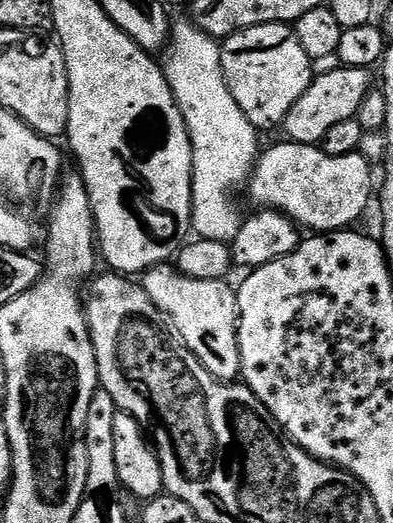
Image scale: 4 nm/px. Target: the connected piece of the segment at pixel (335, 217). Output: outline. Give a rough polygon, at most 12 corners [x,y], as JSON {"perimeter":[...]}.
{"perimeter":[[292,140],[264,148],[255,207],[319,235],[373,201],[371,165]]}

